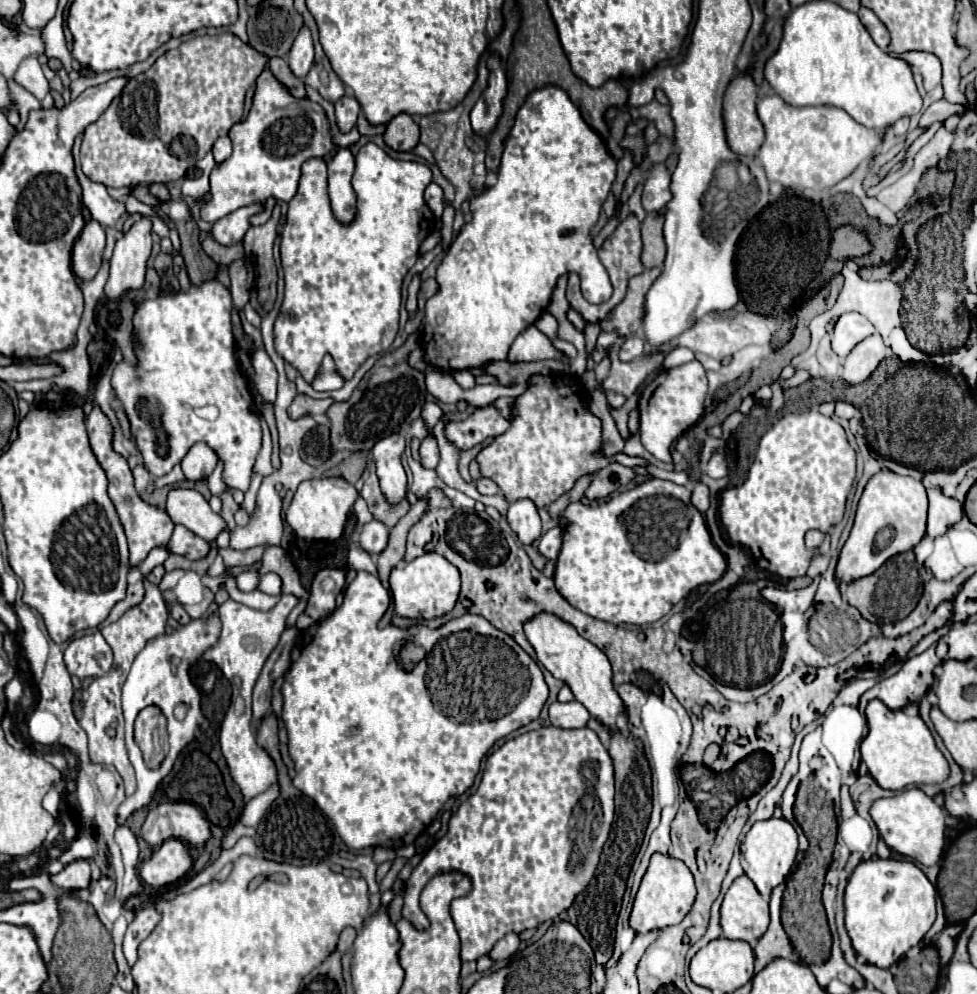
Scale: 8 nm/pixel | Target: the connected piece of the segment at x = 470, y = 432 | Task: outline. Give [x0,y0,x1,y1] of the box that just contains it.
[445,407,509,449]

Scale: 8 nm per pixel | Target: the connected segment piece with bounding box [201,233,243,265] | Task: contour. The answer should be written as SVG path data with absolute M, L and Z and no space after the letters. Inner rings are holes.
M210 233L210 235L201 242L201 245L203 251L205 251L215 263L219 263L219 265L229 265L229 263L233 263L235 259L243 257L242 241L231 246L224 246L215 241Z

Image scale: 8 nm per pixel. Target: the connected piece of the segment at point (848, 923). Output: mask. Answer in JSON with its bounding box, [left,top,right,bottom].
[845,859,937,967]

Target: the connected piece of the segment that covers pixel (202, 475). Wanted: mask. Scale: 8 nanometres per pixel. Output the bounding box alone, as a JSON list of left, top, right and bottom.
[181,441,219,481]

